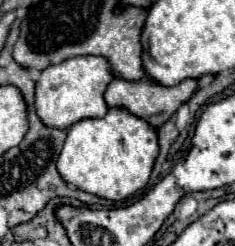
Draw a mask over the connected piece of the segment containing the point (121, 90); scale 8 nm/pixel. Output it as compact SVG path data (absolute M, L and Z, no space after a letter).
M116 78L108 84L108 90L104 92L104 100L108 108L126 108L132 116L146 120L152 128L160 128L192 96L194 88L196 88L196 80L184 80L172 88L164 88L148 78L142 78L140 82L126 82Z

